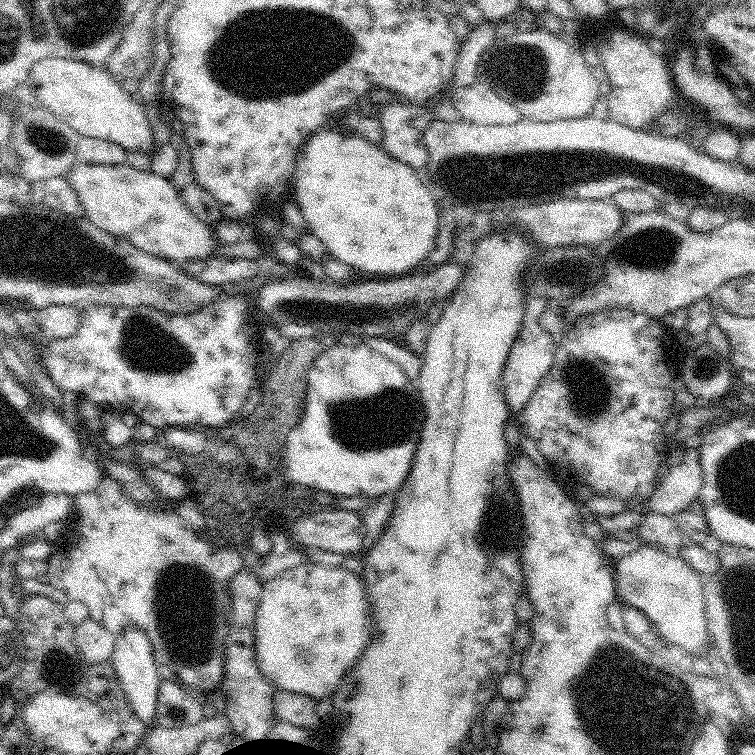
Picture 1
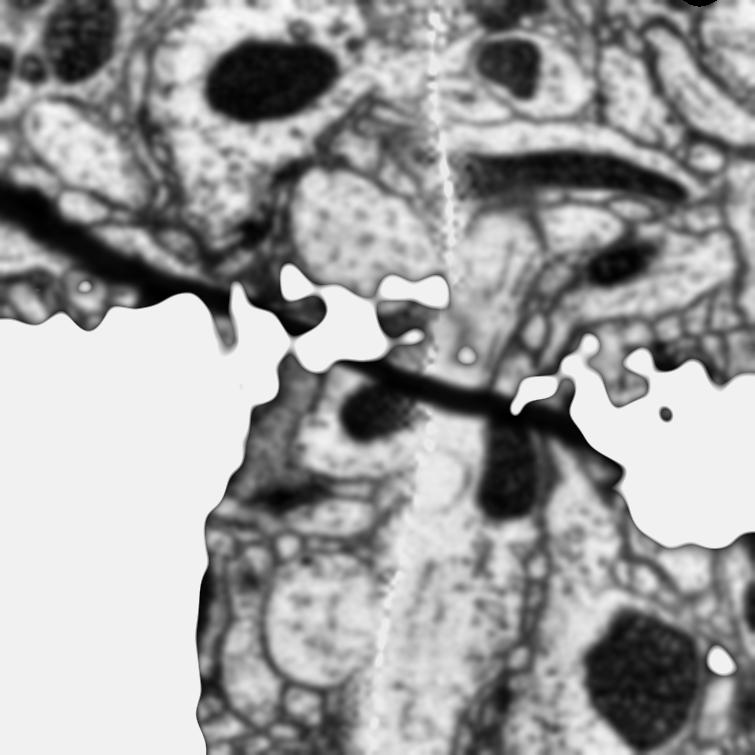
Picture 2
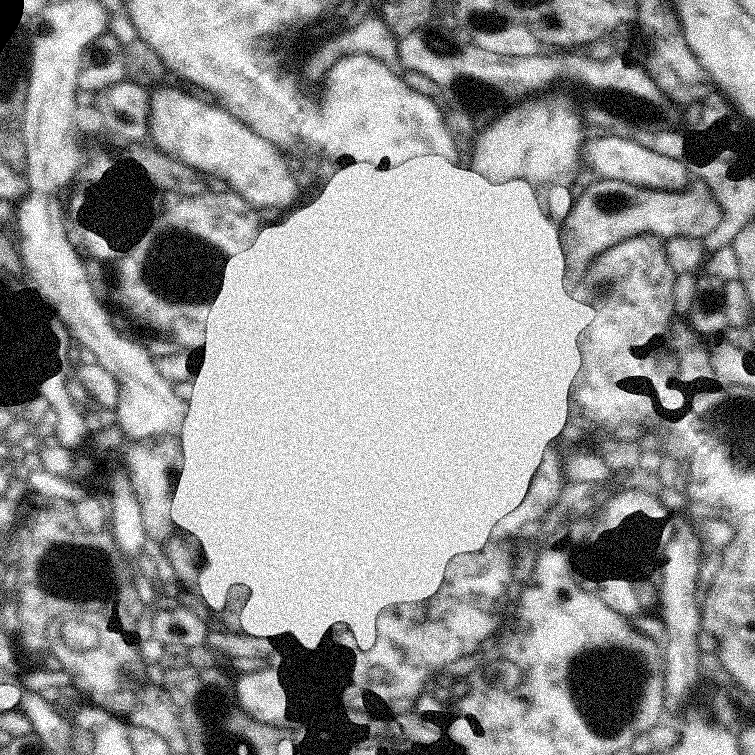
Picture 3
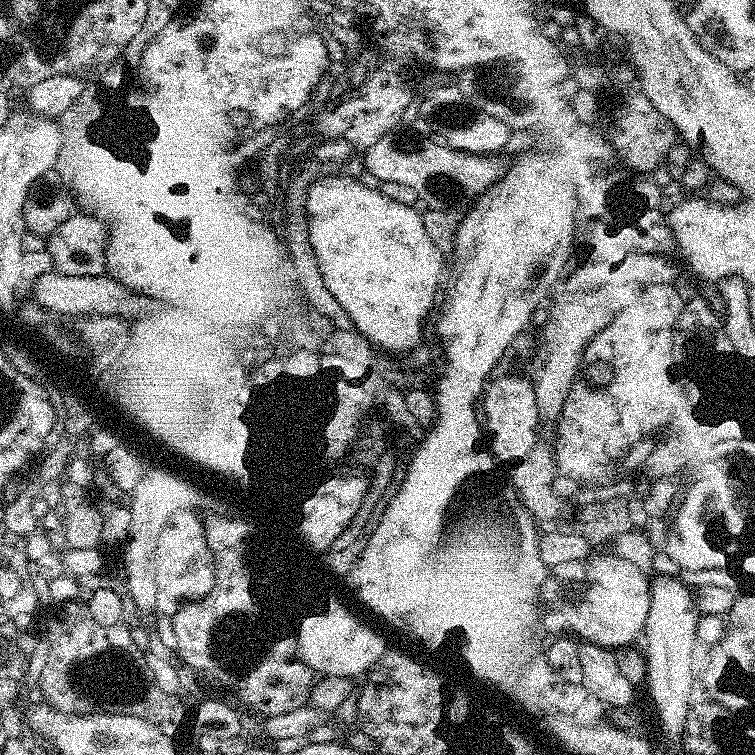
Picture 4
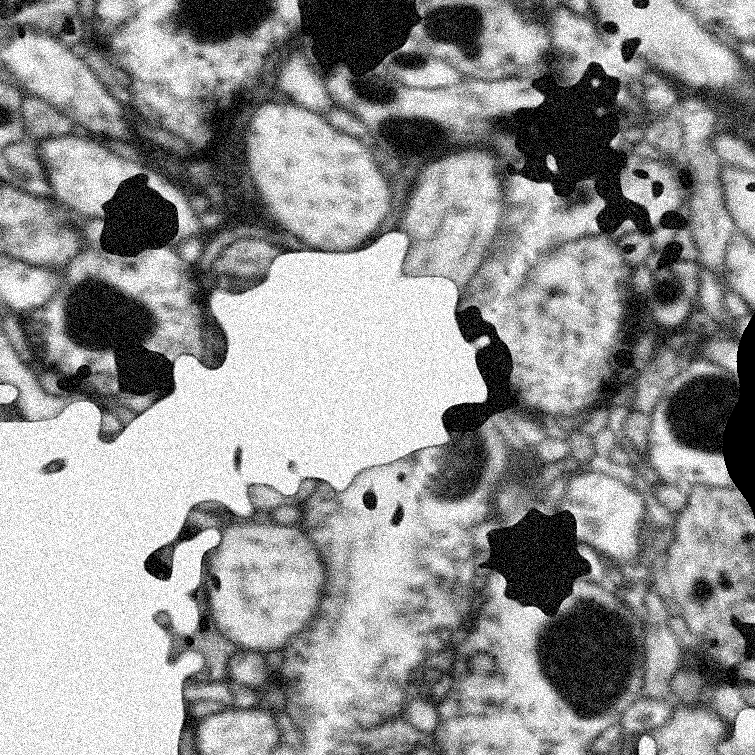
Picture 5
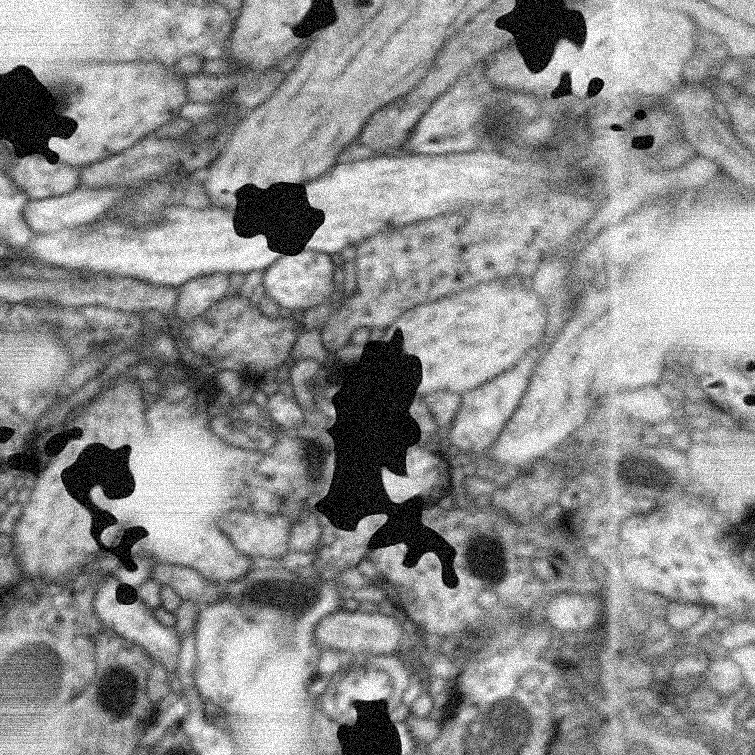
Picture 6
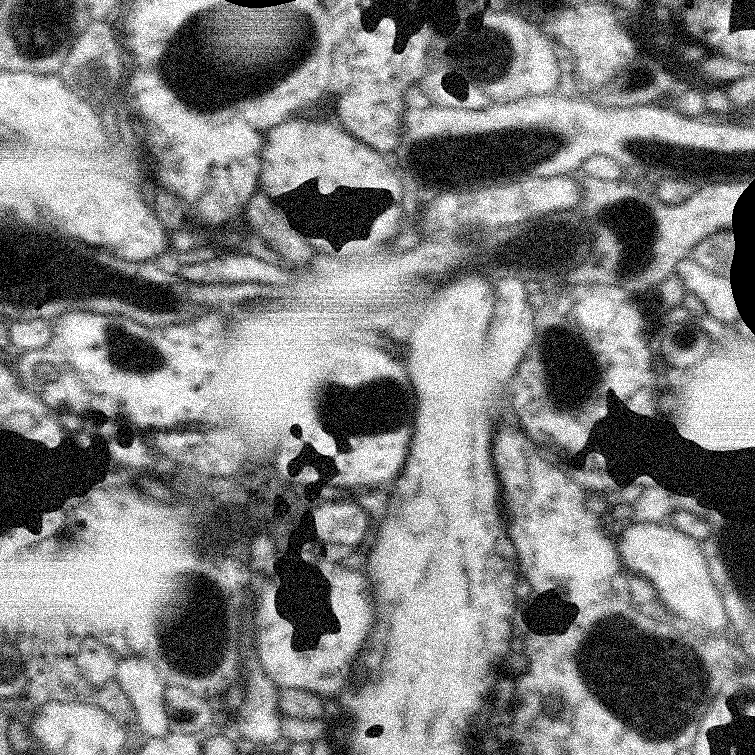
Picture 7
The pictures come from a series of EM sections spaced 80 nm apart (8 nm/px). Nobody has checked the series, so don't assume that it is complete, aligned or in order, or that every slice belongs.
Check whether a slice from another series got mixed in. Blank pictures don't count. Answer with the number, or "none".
6

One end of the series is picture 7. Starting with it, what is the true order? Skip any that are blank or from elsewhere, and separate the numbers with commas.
7, 1, 2, 5, 3, 4

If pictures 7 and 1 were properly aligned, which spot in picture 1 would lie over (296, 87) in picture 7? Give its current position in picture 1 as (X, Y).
(335, 93)

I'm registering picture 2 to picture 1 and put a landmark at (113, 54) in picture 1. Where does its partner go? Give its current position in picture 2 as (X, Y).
(103, 88)

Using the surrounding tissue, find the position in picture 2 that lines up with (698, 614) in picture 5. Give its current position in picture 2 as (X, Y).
(754, 635)

